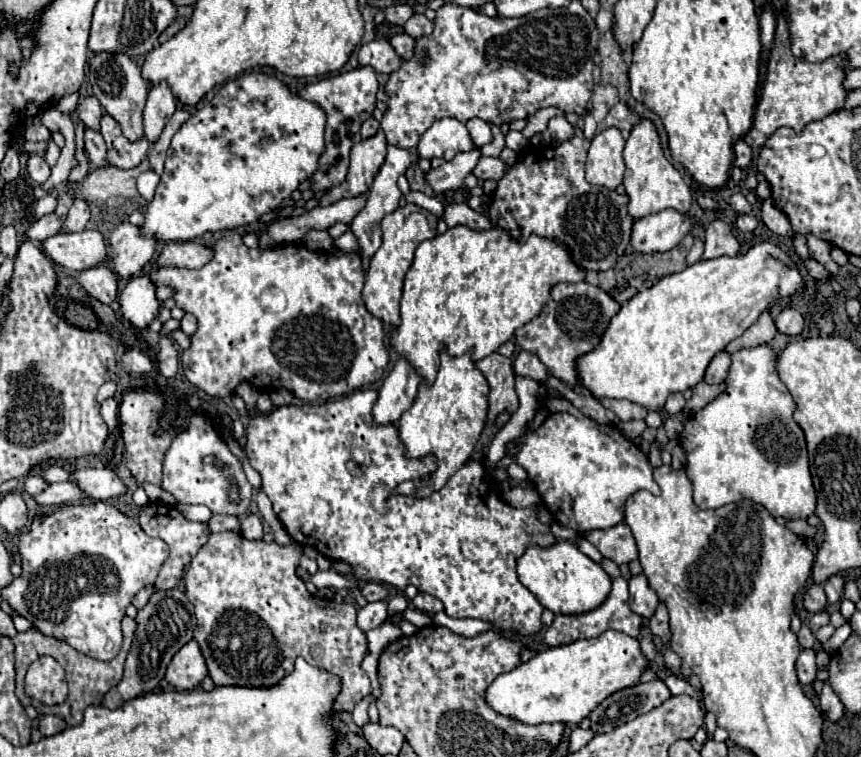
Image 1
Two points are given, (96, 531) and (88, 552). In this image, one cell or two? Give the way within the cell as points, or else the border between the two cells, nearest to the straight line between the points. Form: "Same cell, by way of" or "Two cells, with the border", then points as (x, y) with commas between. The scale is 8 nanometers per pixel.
Same cell, by way of (90, 542)

